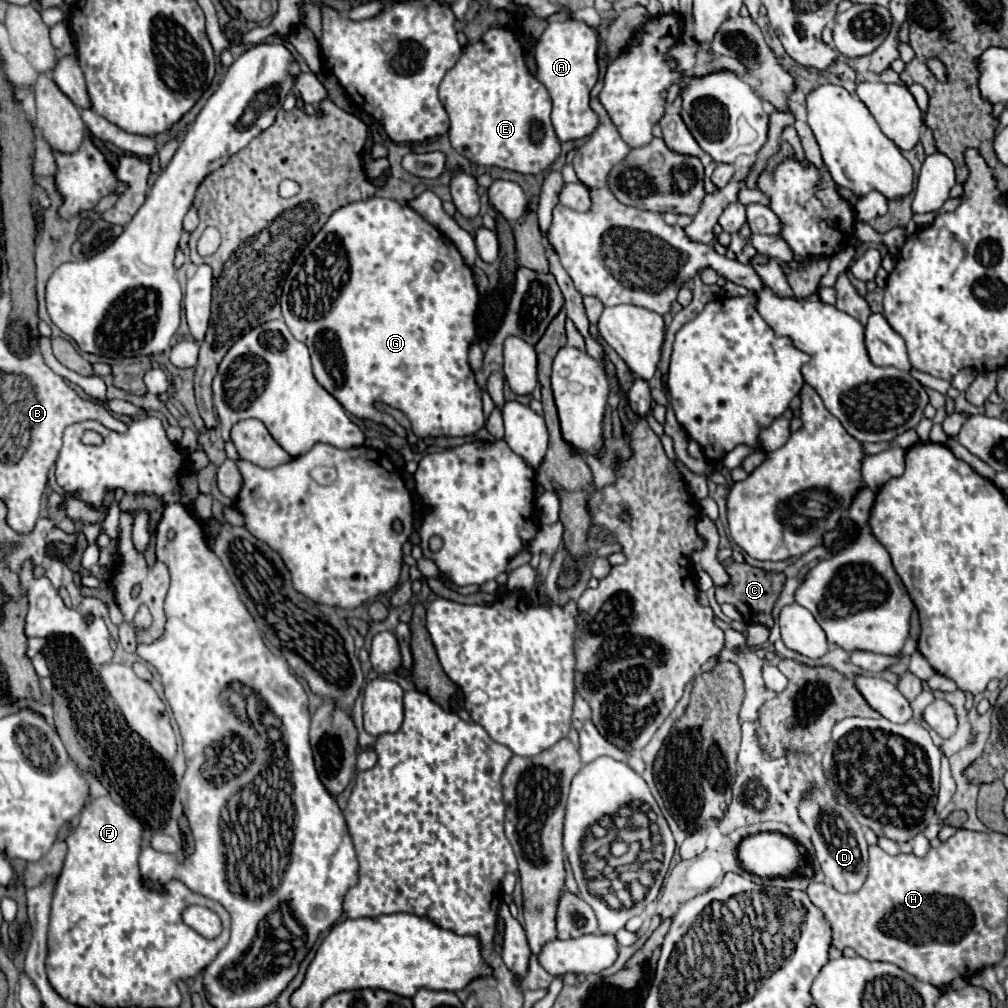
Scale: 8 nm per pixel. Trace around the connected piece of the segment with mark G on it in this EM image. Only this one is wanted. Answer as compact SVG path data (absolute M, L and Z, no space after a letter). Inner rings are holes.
M369 198L369 200L353 202L353 204L347 204L339 210L335 210L331 214L331 218L325 222L325 226L319 230L319 234L295 258L295 264L291 266L291 270L285 278L285 284L283 284L281 312L283 312L283 320L289 326L291 334L309 348L311 362L313 362L313 374L315 374L317 382L331 396L335 396L349 414L363 418L363 420L373 420L373 422L385 424L395 434L407 436L407 430L393 416L383 414L383 412L373 408L373 402L379 400L379 402L389 404L391 408L401 410L407 416L407 420L411 422L413 434L419 438L425 438L425 436L473 436L477 430L481 430L485 426L485 418L483 418L483 410L481 410L481 392L475 386L473 372L471 372L469 362L467 362L467 352L469 352L469 346L475 338L477 302L479 302L479 292L477 292L477 286L473 280L473 272L465 264L459 250L455 248L455 244L449 238L445 238L435 226L425 222L407 204L399 204L399 202L387 200L387 198ZM437 262L443 264L441 270L435 270Z

